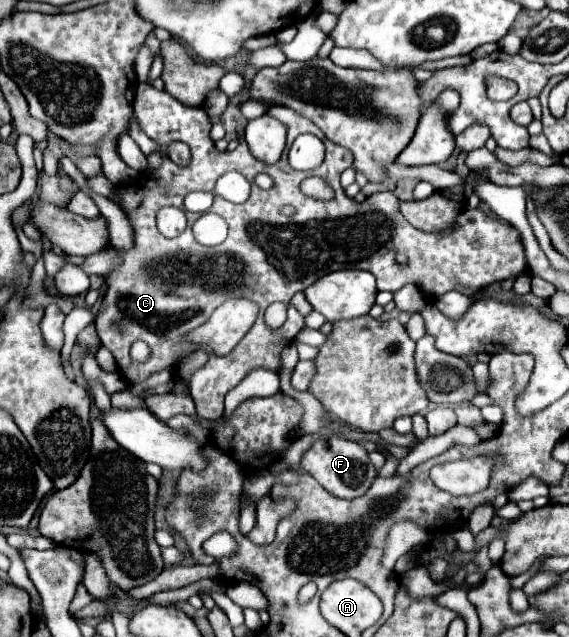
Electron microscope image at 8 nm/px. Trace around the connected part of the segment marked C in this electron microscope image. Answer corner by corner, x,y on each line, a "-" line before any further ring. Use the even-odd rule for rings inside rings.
140,84
138,86
136,100
134,100
134,112
136,112
136,116
140,120
142,130
160,146
158,152
162,156
162,164
160,164
160,168
156,168
152,172
140,174
140,178
134,180
132,184
118,186
118,198
120,198
118,206
126,212
126,216
128,216
128,220
130,220
130,224
134,228
134,246
130,250
118,250
118,256
120,256
122,264
116,266
104,278
108,290
106,290
104,298
102,298
102,304
100,304
100,310
98,310
98,316
96,316
96,330
98,330
98,336
100,336
100,342
104,346
108,346
110,352
114,354
118,370
124,376
124,380
128,384
140,384
140,382
144,382
148,376
152,376
156,372
162,372
162,370
176,372
186,362
186,354
178,352
178,350
172,350
172,342
180,342
178,338
188,334
188,330
194,330
196,326
204,324
210,318
210,314
214,312
214,308
218,308
224,300
228,300
228,298
248,298
248,300
256,302
260,306
258,318
256,318
252,330
248,330
248,334
240,340
240,346
236,346
236,350
232,350
232,354
226,354
222,358
220,356
210,356
210,360
204,366
200,366
192,374
192,378
190,378
190,394
192,394
192,398
196,402
196,408
198,408
198,414
202,418
218,420
222,416
222,412
224,412
224,396
226,396
226,392
230,388
234,388
252,368
266,366
266,368
276,370
276,372
280,370
280,350
286,344
290,344
294,340
294,336
304,328
304,316
300,316
298,310
290,306
290,298
294,296
294,292
306,290
312,282
316,282
324,274
330,274
330,272
336,272
336,270
344,270
344,268
360,268
360,270
368,270
368,272
372,272
376,276
378,290
396,292
404,284
410,282
410,284
416,284
420,290
424,290
426,294
432,294
432,296
440,296
440,294
450,292
450,290
456,290
456,292
462,292
466,296
472,296
474,292
482,290
484,286
488,286
492,282
500,282
500,280
506,280
506,278
516,278
518,274
522,274
526,270
526,266
524,266
524,250
520,248
520,236
516,234
516,230
512,230
512,226
508,226
508,224
504,224
504,222
500,222
496,218
486,216
478,208
476,210
464,210
462,214
458,214
454,226
450,226
450,228
446,228
446,230
442,230
438,234
438,232
422,232
422,230
412,228
408,224
408,220
400,214
400,210
398,210
400,202
398,202
398,198
392,192
372,194
362,204
358,204
352,198
348,198
344,194
342,186
340,186
340,174
342,174
342,170
352,167
353,155
346,148
342,148
342,146
327,140
322,135
320,128
312,126
312,122
306,122
306,118
300,118
300,114
296,114
292,110
286,110
282,106
272,106
270,108
270,116
278,118
288,128
285,150
280,158
280,162
276,162
274,166
268,166
268,164
252,158
252,154
248,152
243,132
239,135
238,148
235,150
232,150
232,152
216,150
214,140
210,138
210,120
208,120
208,116
206,116
206,112
202,108
184,106
184,104
176,102
176,98
172,98
170,94
158,92
156,88
152,88
148,84
-
306,132
322,138
325,146
324,162
318,168
314,168
314,170
298,172
298,170
294,170
288,164
286,154
288,154
295,138
299,134
306,134
-
172,142
184,142
184,144
190,146
192,162
190,162
188,168
176,166
166,156
166,148
-
232,170
240,172
240,174
244,174
248,178
248,182
252,184
252,192
250,192
250,198
244,204
232,204
232,202
224,200
222,196
214,196
214,204
210,206
208,212
216,212
216,214
220,214
228,222
228,238
220,246
208,248
208,246
202,246
202,244
194,242
192,224
198,220
200,214
192,214
192,212
186,212
188,226
186,226
186,230
180,236
164,238
158,232
154,216
156,216
156,212
162,206
184,208
182,202
184,202
184,196
188,192
192,192
192,190
214,192
216,180
222,174
232,172
-
258,172
270,174
274,178
274,188
260,190
254,184
254,176
-
310,176
320,176
322,180
332,184
336,196
330,202
322,202
322,200
314,200
314,198
302,194
300,192
300,182
304,178
310,178
-
272,200
284,200
284,204
292,204
296,208
296,214
292,218
284,218
278,212
282,208
282,204
272,204
-
396,252
402,252
402,254
408,256
408,266
406,268
400,268
394,262
394,254
-
272,302
282,302
288,308
286,322
280,328
276,328
276,330
270,330
264,324
264,310
-
112,324
120,326
122,338
114,338
-
134,340
144,340
152,348
152,356
148,358
148,362
138,364
138,362
134,362
130,358
128,350
130,350
130,344

